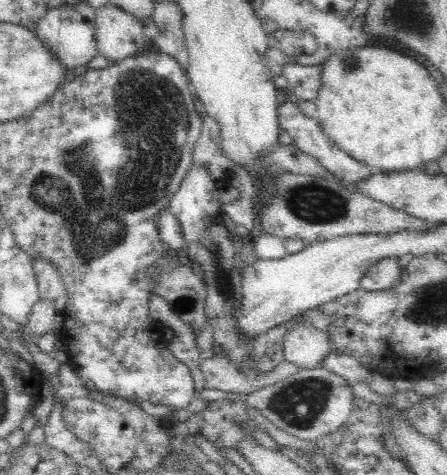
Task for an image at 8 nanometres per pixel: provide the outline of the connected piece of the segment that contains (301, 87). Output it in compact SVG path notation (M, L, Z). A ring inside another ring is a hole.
M289 59L282 72L287 78L286 93L296 94L301 101L316 101L321 84L322 64L301 66Z

